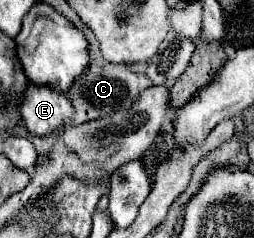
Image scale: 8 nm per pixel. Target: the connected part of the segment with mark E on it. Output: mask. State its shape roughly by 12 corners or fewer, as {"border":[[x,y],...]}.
{"border":[[28,85],[18,113],[32,135],[70,119],[72,105],[48,85]]}

